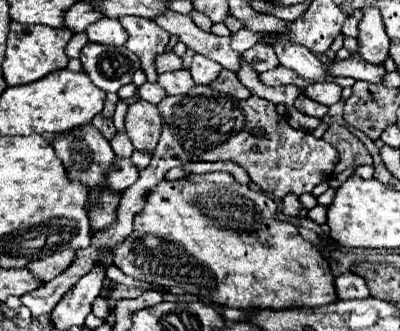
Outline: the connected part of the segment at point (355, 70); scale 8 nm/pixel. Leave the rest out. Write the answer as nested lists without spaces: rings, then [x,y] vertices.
[[[350,56],[348,60],[336,60],[334,64],[328,64],[336,76],[352,76],[356,80],[368,80],[368,82],[380,82],[384,76],[384,66],[364,64],[364,60],[356,60],[356,56]]]

